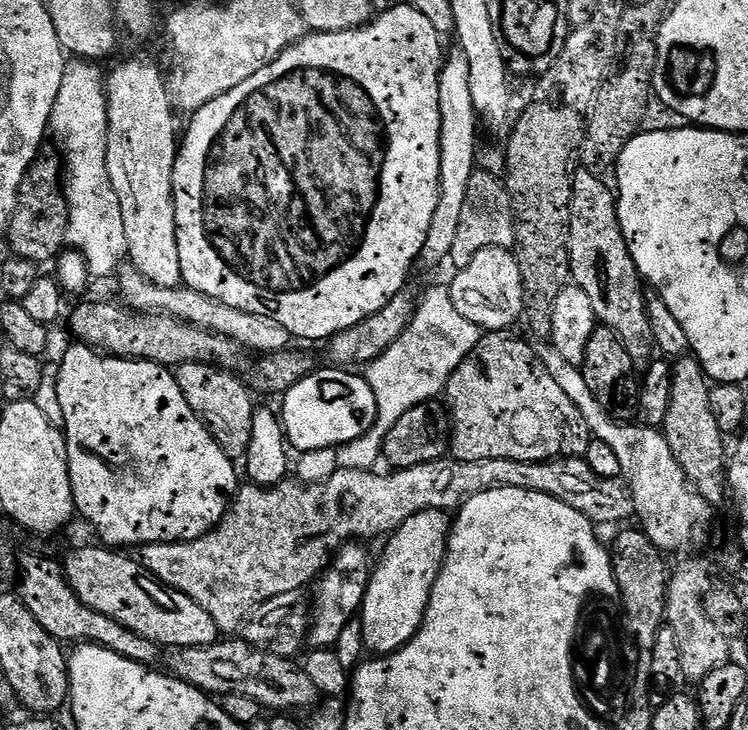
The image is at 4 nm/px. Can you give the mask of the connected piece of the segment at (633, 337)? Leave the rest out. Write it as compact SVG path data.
M583 168L573 173L569 273L573 283L586 291L597 321L615 332L634 362L641 362L655 349L648 298L644 296L643 279L621 232L615 193L598 178L601 177Z

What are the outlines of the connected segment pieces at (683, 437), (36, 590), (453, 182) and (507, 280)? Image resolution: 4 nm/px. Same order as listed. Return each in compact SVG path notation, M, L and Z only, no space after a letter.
M685 354L675 361L676 364L673 368L670 368L670 375L672 377L672 393L670 394L670 410L666 410L666 418L662 425L662 431L666 438L666 442L669 443L670 450L673 451L673 456L681 464L681 468L684 471L685 475L691 481L697 489L705 490L704 488L716 488L725 483L726 480L726 448L724 452L724 441L726 441L726 436L723 432L720 432L717 419L714 418L714 412L711 409L710 398L708 393L710 391L710 381L707 376L704 375L704 368L700 364L699 360L696 359L695 355Z
M28 560L19 569L20 589L18 595L24 601L24 605L38 618L40 625L50 635L61 642L83 642L97 644L103 648L114 650L114 654L122 654L122 658L133 660L145 666L155 665L155 660L162 652L161 645L153 640L147 640L123 628L118 622L106 618L106 614L95 612L93 608L87 608L76 593L68 586L68 579L64 576L64 569L59 563L52 560Z
M467 79L447 81L440 94L440 113L442 114L442 130L440 131L440 197L438 210L434 214L434 222L430 226L430 234L426 234L426 246L420 252L420 260L428 264L440 264L452 256L452 247L458 234L458 226L462 218L462 202L466 202L466 186L470 186L470 178L478 168L478 152L476 156L476 120L478 113L471 101Z
M487 248L478 251L467 261L454 278L448 293L458 314L486 332L511 329L511 325L525 313L526 297L520 264L506 248Z

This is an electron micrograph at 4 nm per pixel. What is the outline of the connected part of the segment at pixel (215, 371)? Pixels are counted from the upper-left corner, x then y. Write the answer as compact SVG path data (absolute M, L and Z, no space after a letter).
M181 364L176 372L176 380L184 391L186 402L207 424L218 446L222 446L227 456L243 457L250 446L254 411L254 396L247 383L241 377L239 380L231 371L210 364Z

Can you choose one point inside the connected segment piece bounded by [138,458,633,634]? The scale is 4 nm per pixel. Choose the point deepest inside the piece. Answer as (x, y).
(272, 540)

